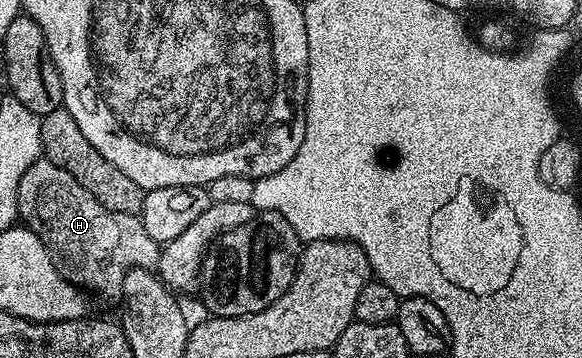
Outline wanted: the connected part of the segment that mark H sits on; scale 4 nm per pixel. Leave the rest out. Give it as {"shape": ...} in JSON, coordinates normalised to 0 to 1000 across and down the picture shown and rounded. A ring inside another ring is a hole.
{"shape":[[[79,441],[57,453],[36,497],[33,603],[77,676],[108,774],[137,810],[158,804],[177,827],[203,830],[222,754],[271,740],[277,684],[249,654],[237,601],[201,598],[174,575],[125,486],[91,464]]]}

